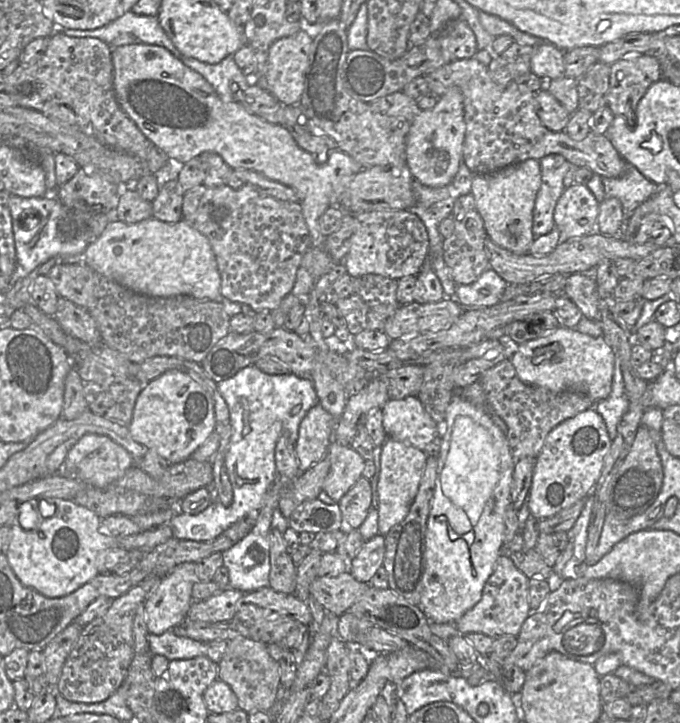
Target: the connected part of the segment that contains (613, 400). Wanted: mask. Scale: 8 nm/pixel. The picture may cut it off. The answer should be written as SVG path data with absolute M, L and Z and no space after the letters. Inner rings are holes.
M616 357L609 396L595 403L594 409L604 420L609 439L613 441L617 435L617 426L629 409L629 400L625 393L620 360Z

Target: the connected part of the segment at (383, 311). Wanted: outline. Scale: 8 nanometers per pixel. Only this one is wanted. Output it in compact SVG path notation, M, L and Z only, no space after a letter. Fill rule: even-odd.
M376 274L356 278L354 292L336 303L353 336L364 330L384 329L387 320L400 307L397 286L398 280Z

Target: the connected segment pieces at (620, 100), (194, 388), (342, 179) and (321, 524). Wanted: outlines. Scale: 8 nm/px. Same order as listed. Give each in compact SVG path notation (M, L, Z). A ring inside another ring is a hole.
M654 55L630 56L612 63L610 65L607 106L615 116L623 116L627 123L634 127L636 125L635 113L639 101L648 88L662 78L660 60Z
M179 370L168 371L143 386L127 428L131 437L169 464L186 461L214 432L214 406L210 395Z
M135 43L112 48L113 89L116 100L126 115L135 123L144 136L177 165L184 165L203 153L219 155L233 170L250 170L292 188L302 207L302 213L310 232L311 246L323 241L319 219L329 207L339 207L340 195L349 182L363 167L351 156L335 149L328 161L319 165L314 157L303 150L291 133L282 125L262 120L248 112L237 102L223 102L212 86L162 46Z
M318 499L299 505L288 519L288 524L297 533L324 534L345 528L339 505L327 505Z

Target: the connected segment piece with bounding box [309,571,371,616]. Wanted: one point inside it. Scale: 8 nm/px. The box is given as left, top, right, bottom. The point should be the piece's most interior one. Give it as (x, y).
(336, 595)

